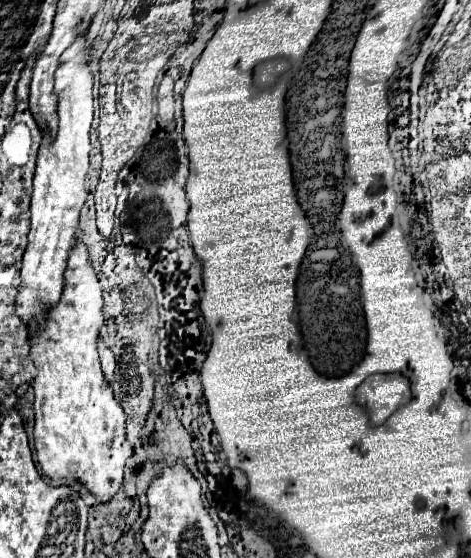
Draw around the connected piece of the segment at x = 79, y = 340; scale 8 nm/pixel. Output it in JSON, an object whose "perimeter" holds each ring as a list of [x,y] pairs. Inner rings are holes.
{"perimeter":[[[79,241],[69,255],[69,267],[65,271],[65,291],[59,305],[55,305],[45,319],[45,327],[39,331],[37,323],[31,325],[37,331],[31,339],[31,359],[37,367],[35,377],[35,451],[43,473],[59,483],[63,479],[77,479],[87,487],[87,491],[99,501],[109,503],[123,483],[125,461],[133,455],[133,447],[125,433],[125,413],[115,401],[109,383],[103,377],[99,355],[97,355],[97,335],[103,325],[103,291],[97,273],[89,265],[87,247]]]}

